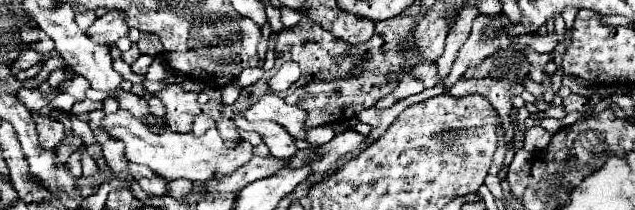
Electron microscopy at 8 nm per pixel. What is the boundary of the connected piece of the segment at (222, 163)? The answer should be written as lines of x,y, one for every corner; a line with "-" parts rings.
117,110
115,114
105,116
103,128
113,138
125,142
125,154
133,164
145,164
167,180
177,180
177,178
187,178
191,182
205,182
211,178
223,180
225,176
229,176
239,166
247,164
253,158
253,146
249,142
243,140
235,148
227,148
217,128
207,130
203,136
193,136
191,132
175,134
165,126
159,134
155,134
147,128
145,122
139,122
139,118
127,114
125,110

